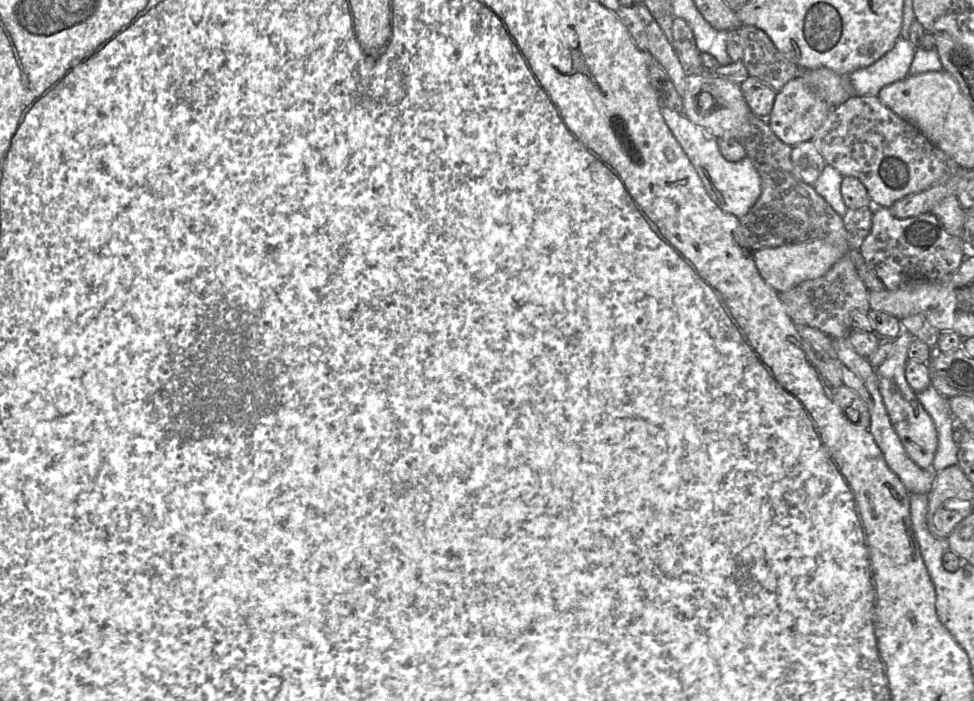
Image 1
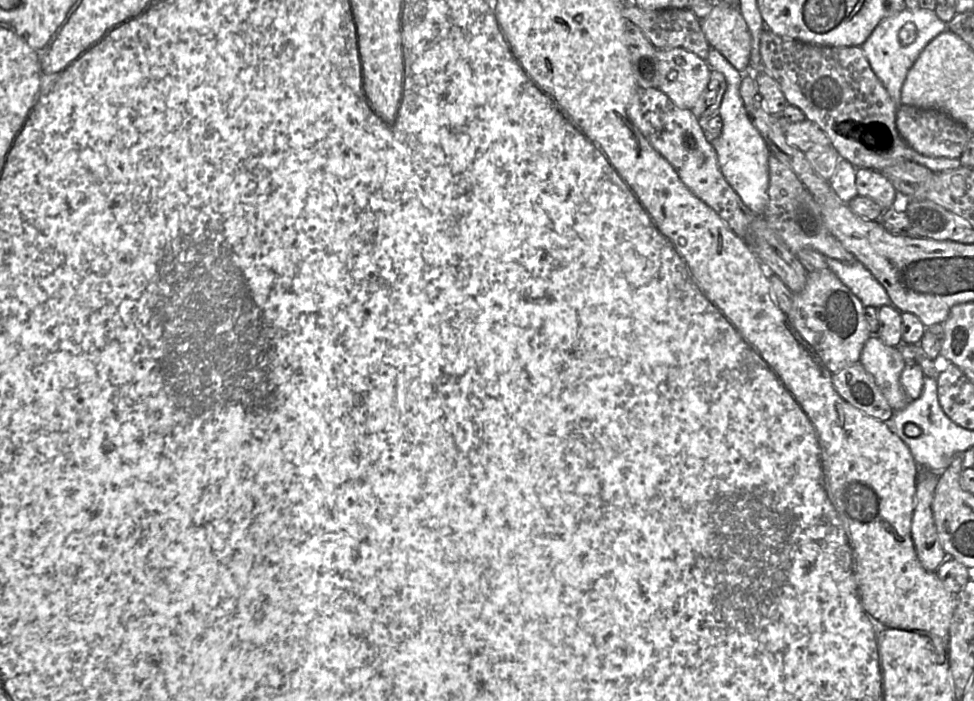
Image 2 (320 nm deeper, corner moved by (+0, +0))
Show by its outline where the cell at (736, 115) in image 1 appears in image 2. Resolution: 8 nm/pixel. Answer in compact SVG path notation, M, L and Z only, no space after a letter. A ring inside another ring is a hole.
M683 48L657 49L660 89L680 109L692 109L706 88L711 68Z

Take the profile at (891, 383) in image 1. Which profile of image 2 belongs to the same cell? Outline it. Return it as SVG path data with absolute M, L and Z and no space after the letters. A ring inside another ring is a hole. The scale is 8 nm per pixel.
M877 335L865 342L860 362L869 372L894 411L903 409L910 401L901 382L905 367L899 347L886 345Z

